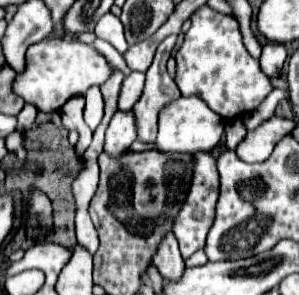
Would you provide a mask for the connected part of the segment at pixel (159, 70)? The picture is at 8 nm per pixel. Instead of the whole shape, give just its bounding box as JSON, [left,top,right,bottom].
[132,36,180,142]

